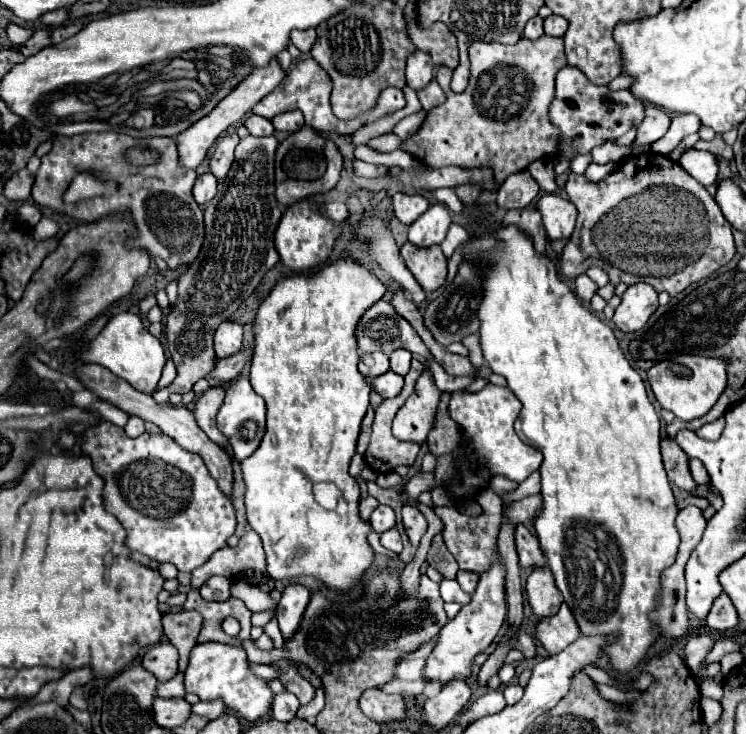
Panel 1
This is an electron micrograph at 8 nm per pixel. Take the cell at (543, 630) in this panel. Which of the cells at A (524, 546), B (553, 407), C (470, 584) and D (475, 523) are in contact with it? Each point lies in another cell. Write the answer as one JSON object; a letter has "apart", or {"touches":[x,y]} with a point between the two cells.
{"A":"apart","B":{"touches":[573,616]},"C":"apart","D":"apart"}

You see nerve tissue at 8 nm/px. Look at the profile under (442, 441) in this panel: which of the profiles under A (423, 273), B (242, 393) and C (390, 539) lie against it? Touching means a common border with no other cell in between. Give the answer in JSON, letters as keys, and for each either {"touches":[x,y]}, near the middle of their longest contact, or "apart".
{"A":"apart","B":"apart","C":"apart"}

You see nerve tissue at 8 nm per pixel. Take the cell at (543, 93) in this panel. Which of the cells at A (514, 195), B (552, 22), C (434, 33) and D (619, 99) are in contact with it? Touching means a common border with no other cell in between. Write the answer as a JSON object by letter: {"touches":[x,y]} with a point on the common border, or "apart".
{"A":{"touches":[512,173]},"B":{"touches":[553,35]},"C":{"touches":[444,65]},"D":{"touches":[549,109]}}

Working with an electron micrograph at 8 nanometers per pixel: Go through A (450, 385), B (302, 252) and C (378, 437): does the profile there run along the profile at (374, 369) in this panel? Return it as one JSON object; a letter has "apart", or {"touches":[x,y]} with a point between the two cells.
{"A":"apart","B":"apart","C":"apart"}

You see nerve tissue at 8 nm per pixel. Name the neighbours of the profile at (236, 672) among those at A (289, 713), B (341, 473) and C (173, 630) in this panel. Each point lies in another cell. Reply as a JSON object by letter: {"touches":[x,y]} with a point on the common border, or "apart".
{"A":{"touches":[272,703]},"B":"apart","C":{"touches":[189,657]}}

